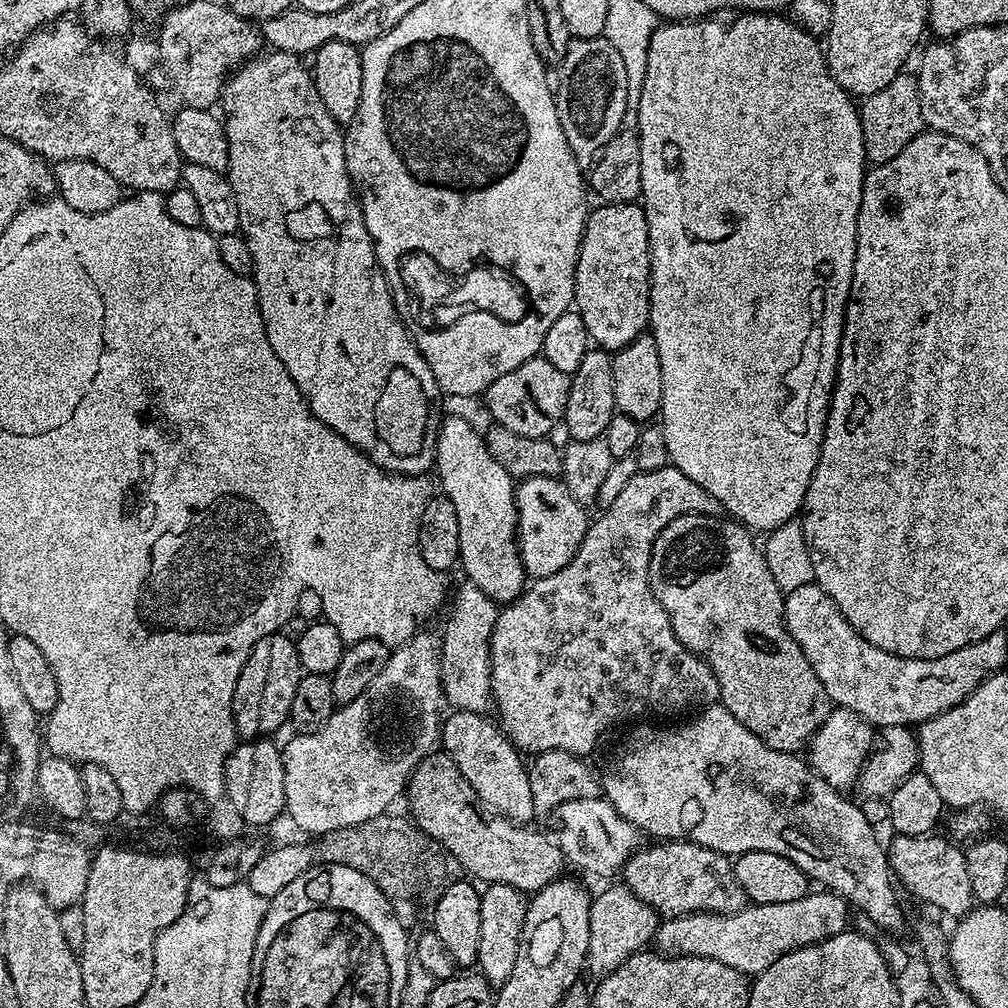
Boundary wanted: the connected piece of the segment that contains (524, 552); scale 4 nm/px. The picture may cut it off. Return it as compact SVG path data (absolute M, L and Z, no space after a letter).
M535 476L529 480L519 481L516 490L516 531L518 533L518 551L520 553L520 561L524 567L524 571L529 577L541 580L550 574L558 574L558 570L562 570L562 566L566 566L568 563L570 563L571 560L573 560L574 557L576 557L578 550L582 546L582 542L586 538L586 534L588 533L588 526L590 523L590 516L587 516L587 514L584 512L587 512L585 505L578 503L578 501L572 497L570 490L566 487L566 485L555 477Z

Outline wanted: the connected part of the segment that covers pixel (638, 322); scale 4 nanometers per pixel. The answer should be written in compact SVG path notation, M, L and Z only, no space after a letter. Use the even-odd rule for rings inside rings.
M601 203L601 208L593 207L588 213L588 221L584 223L584 237L580 243L580 256L576 260L576 294L574 297L575 311L579 312L582 322L586 322L591 343L599 346L609 353L615 354L649 327L648 323L648 286L652 275L652 258L648 251L648 223L644 217L644 209L639 203L635 204L609 204Z

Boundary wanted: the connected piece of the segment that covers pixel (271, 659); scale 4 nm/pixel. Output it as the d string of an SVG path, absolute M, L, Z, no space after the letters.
M284 635L262 638L262 642L252 647L246 666L242 666L242 674L234 690L232 713L237 733L245 741L271 737L276 734L272 732L289 723L294 690L298 690L302 669L295 639L291 635L289 637Z

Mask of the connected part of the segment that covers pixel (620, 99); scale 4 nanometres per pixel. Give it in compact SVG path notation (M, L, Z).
M573 39L558 71L561 76L561 86L555 94L558 118L562 122L562 130L574 158L581 166L588 166L621 131L623 124L620 123L630 107L626 66L618 55L618 50L614 50L608 40Z

